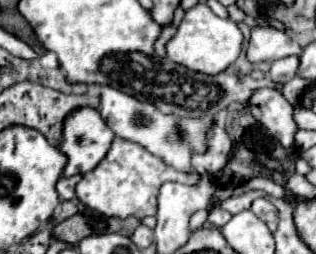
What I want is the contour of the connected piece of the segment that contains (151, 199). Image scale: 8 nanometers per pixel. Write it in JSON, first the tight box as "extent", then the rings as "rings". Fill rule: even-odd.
{"extent":[76,138,200,220],"rings":[[[114,138],[112,148],[108,150],[106,158],[90,172],[82,176],[82,180],[76,184],[76,198],[90,210],[102,214],[105,218],[128,218],[136,216],[142,220],[144,216],[156,216],[156,198],[158,190],[164,182],[178,180],[182,184],[198,184],[200,174],[198,172],[180,172],[168,164],[164,164],[160,158],[152,156],[138,144],[132,144],[128,140]]]}

